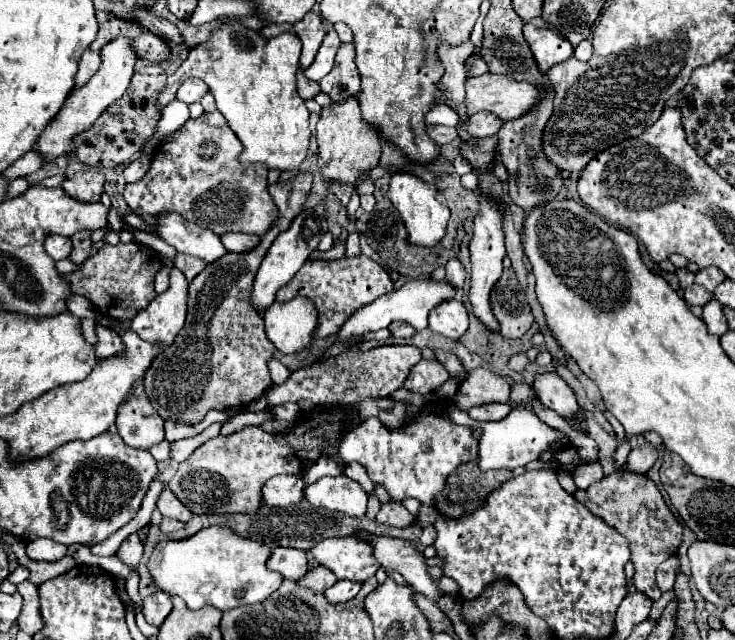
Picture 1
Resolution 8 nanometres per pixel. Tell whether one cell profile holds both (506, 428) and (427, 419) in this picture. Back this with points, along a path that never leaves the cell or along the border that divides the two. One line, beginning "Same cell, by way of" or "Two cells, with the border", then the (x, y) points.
Two cells, with the border (444, 408), (447, 417), (451, 422), (453, 422), (453, 424), (457, 424), (458, 426), (467, 426), (471, 428)

